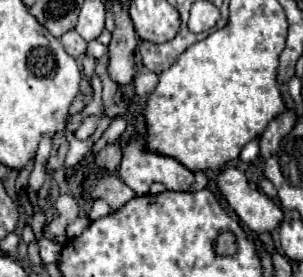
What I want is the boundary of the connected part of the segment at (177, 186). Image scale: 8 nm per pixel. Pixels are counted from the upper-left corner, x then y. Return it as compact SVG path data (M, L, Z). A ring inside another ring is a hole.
M128 126L128 130L118 138L118 142L122 146L122 164L120 164L118 172L120 172L120 178L136 192L136 196L148 194L148 190L154 182L164 184L168 190L190 190L192 188L194 174L188 168L184 168L180 162L176 162L168 156L156 156L152 152L146 152L142 138L130 140L132 134L134 134L134 126Z

